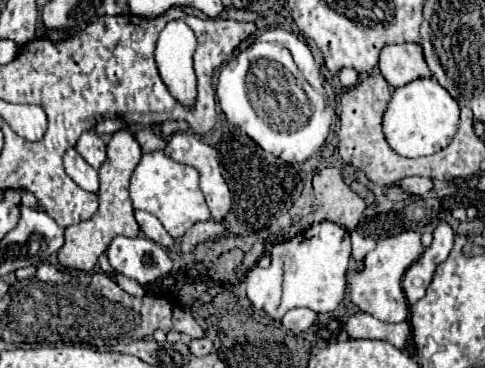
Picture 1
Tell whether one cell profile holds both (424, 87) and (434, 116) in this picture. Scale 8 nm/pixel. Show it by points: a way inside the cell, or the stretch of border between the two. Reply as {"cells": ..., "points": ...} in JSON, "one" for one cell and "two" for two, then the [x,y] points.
{"cells":"one","points":[[425,102]]}

